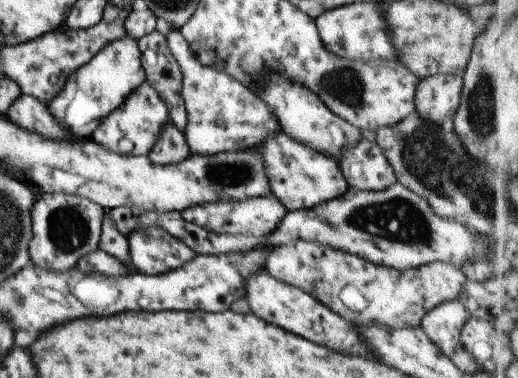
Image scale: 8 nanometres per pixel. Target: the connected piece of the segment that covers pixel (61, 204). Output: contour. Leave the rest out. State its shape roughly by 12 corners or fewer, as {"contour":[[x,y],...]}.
{"contour":[[37,193],[31,262],[76,267],[99,248],[105,210],[78,195]]}

